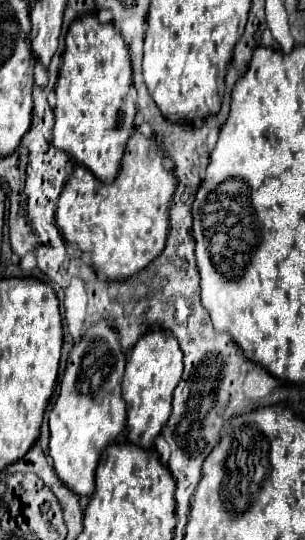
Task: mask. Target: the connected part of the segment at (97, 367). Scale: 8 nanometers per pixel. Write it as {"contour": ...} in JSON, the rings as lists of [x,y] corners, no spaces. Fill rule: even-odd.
{"contour":[[[106,323],[90,325],[80,343],[74,345],[68,367],[62,379],[62,391],[50,411],[50,457],[54,461],[56,475],[60,481],[74,491],[78,497],[90,497],[96,489],[96,467],[100,453],[106,445],[112,445],[116,437],[126,427],[126,401],[122,401],[122,373],[124,373],[124,353],[118,345],[118,333]]]}

